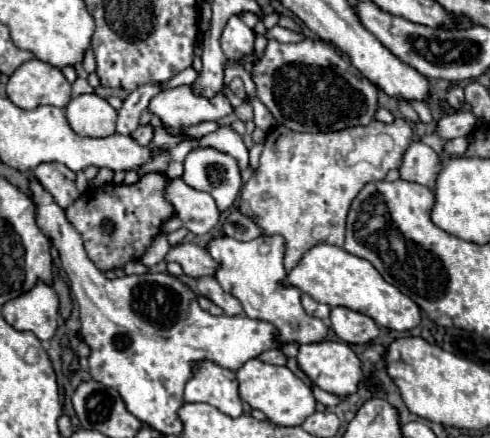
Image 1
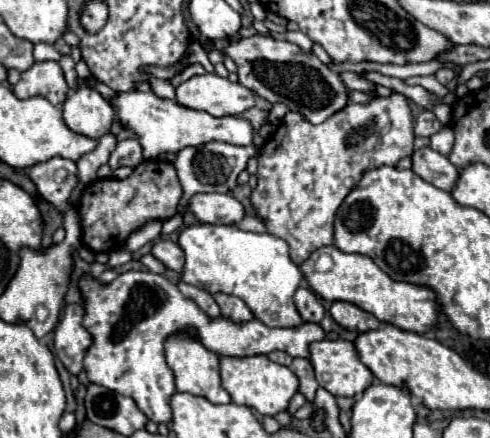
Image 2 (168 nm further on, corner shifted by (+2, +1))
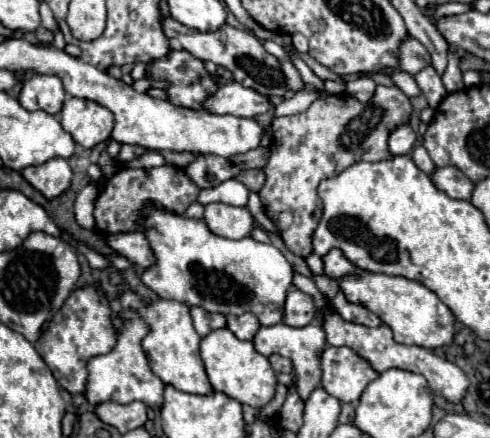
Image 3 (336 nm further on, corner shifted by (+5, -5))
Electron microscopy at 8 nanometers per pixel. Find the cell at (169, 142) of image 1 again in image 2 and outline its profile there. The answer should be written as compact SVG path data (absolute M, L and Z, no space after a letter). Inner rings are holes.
M129 90L129 92L117 92L117 96L111 100L113 108L117 110L117 120L125 130L131 130L139 144L143 146L143 158L155 160L163 152L179 152L187 146L201 146L211 140L219 140L225 144L237 144L247 146L253 142L253 126L249 120L239 116L221 116L215 118L207 112L199 112L193 108L183 108L175 100L159 98L151 90Z

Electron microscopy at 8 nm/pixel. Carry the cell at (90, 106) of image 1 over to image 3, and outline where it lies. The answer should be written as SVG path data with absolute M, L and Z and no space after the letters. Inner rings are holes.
M68 98L60 112L60 122L76 144L94 148L110 138L114 116L108 108L92 100Z

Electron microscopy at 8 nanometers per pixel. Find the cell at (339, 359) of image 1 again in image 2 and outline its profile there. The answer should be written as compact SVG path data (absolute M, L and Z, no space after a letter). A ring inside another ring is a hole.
M319 340L311 344L311 364L319 386L329 390L333 396L357 396L373 384L373 372L359 360L355 348L347 340Z

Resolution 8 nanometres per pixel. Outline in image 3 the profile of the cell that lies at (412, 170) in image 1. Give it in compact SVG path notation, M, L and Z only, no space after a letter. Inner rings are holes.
M446 166L446 168L434 168L434 172L430 174L434 186L438 190L442 190L444 194L448 194L450 198L458 198L458 200L470 200L472 196L472 182L456 168Z

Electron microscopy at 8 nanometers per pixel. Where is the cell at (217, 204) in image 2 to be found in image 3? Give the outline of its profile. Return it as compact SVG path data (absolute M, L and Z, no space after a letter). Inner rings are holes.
M224 202L206 204L204 222L216 236L222 238L244 238L250 236L254 220L248 208L230 206Z

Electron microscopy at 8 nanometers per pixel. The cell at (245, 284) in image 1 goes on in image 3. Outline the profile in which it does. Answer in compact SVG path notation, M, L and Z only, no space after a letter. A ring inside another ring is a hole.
M146 206L144 210L146 220L146 238L154 250L156 266L148 268L142 274L142 282L152 288L160 298L166 300L178 300L188 306L202 306L208 312L220 312L220 314L244 314L252 312L260 320L262 326L274 326L284 320L284 302L286 294L292 286L292 266L284 258L284 254L274 248L272 244L262 244L252 240L250 236L240 240L228 240L212 234L204 220L190 220L184 216L170 214L166 210L156 210L154 206Z

